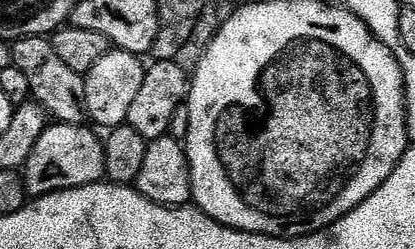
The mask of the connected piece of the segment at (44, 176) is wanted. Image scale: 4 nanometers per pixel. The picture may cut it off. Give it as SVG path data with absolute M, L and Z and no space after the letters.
M50 124L36 140L32 156L28 156L24 167L24 185L27 195L42 198L46 194L58 194L61 190L75 190L81 186L90 186L103 177L106 164L106 148L101 137L86 130L85 125L67 126Z

